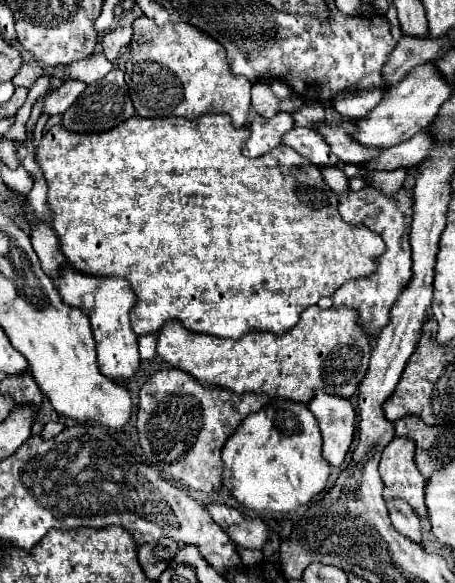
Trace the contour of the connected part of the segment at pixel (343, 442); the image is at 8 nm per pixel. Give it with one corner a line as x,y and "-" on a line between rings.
316,393
308,403
308,409
322,431
322,457
332,467
340,467
356,431
356,411
352,403
344,397

